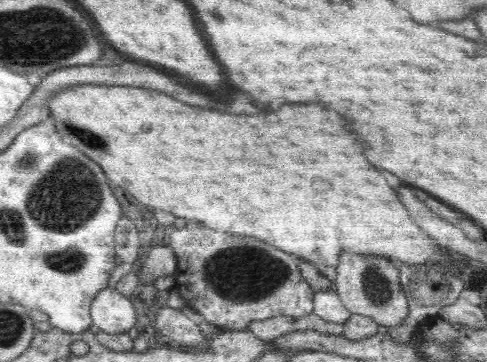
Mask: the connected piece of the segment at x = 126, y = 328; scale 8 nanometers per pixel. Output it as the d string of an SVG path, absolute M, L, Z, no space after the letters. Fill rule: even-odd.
M106 287L91 302L92 328L112 334L130 332L134 334L136 310L134 301L120 294L117 289Z

